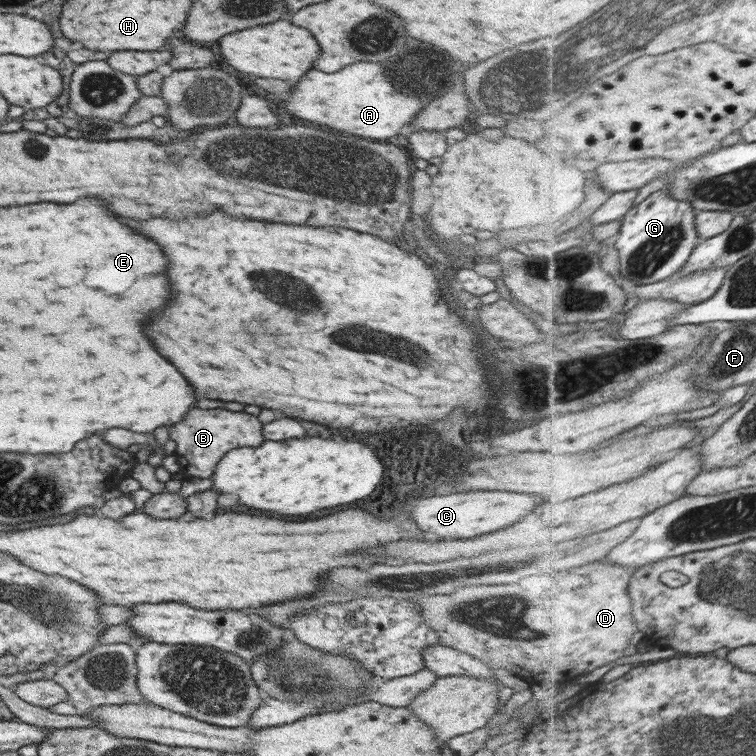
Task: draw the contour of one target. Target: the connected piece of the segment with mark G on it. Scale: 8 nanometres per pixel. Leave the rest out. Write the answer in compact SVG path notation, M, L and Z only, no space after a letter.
M667 188L633 206L620 220L620 236L615 242L621 257L621 276L639 286L667 280L681 272L702 240L693 209L691 202L675 200Z

